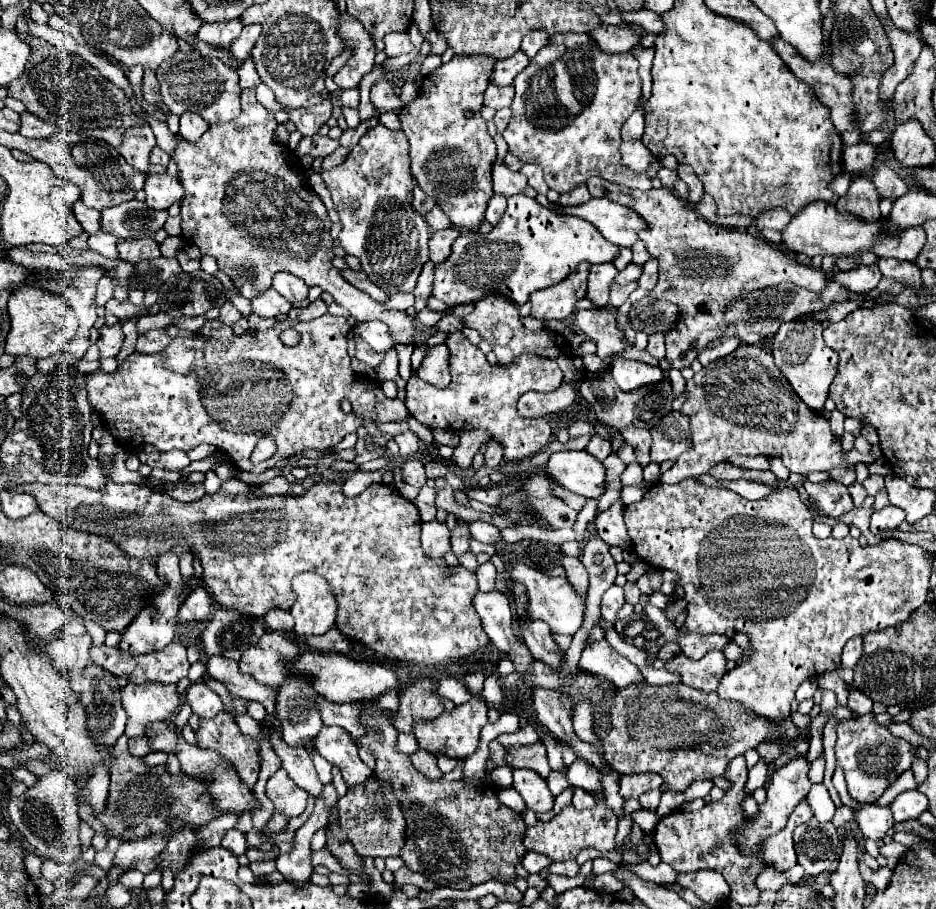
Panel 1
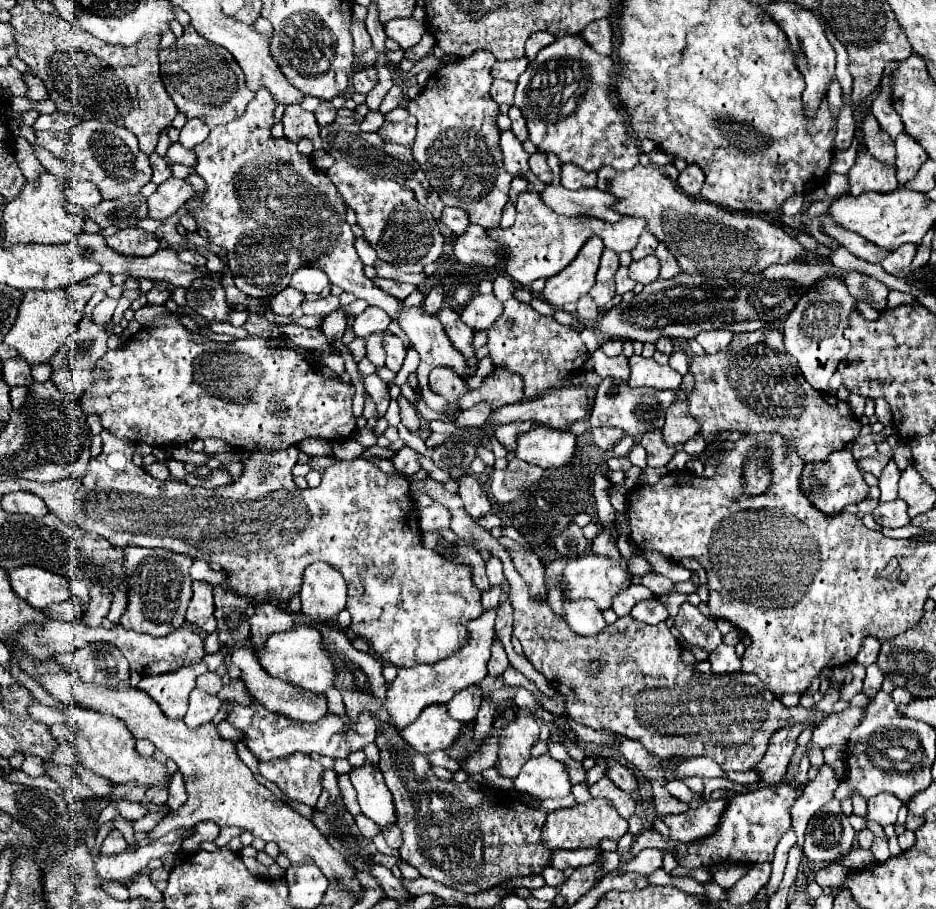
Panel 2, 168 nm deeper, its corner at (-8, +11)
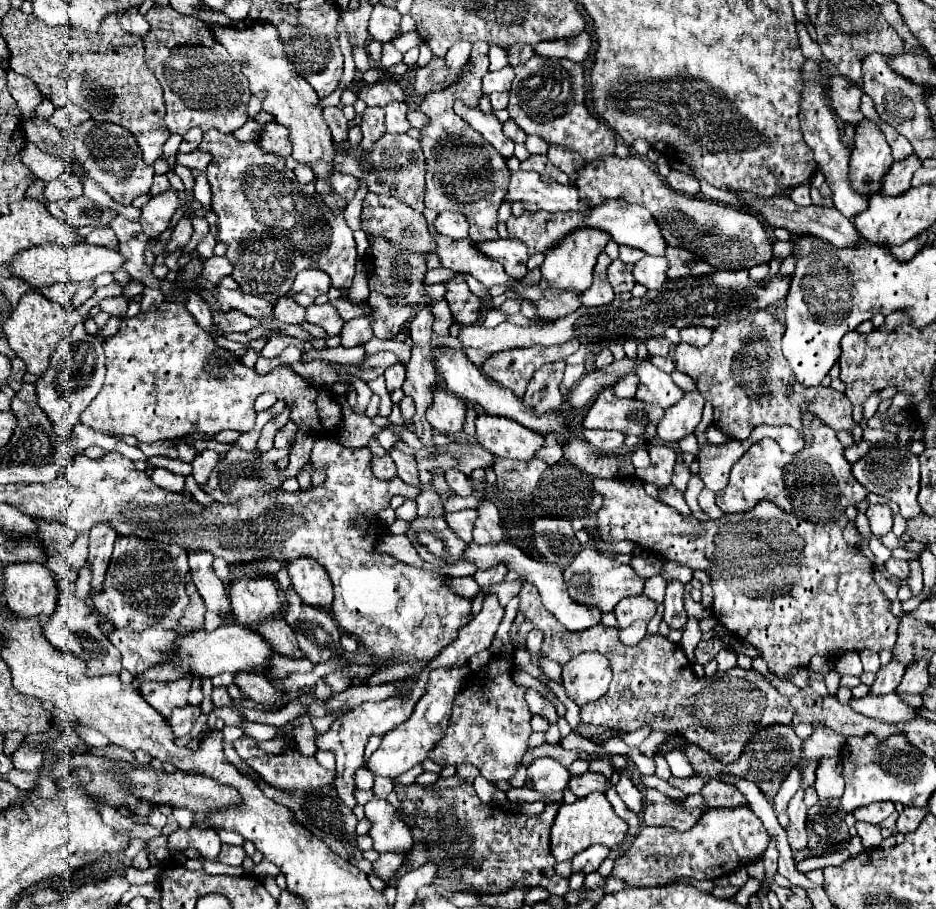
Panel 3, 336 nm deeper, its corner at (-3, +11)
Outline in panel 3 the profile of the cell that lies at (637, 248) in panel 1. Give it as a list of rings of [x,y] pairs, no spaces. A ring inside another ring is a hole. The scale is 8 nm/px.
[[[621,245],[619,251],[621,251],[621,253],[619,253],[619,259],[621,259],[623,263],[637,263],[637,261],[645,255],[641,249],[631,249],[631,247],[627,247],[627,245],[625,245],[625,247]]]

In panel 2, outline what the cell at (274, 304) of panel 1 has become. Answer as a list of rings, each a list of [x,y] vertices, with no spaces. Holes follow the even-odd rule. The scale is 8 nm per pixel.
[[[286,287],[282,289],[278,295],[274,295],[272,299],[272,311],[278,313],[278,315],[292,315],[294,309],[304,301],[304,293],[292,289],[292,287]]]

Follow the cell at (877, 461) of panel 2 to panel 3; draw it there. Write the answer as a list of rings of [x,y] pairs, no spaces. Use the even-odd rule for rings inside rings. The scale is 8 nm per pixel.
[[[865,439],[853,441],[849,447],[845,447],[845,459],[847,459],[849,463],[855,463],[855,461],[861,459],[863,453],[869,451],[869,449],[871,449],[871,443],[869,443],[869,441],[865,441]]]

